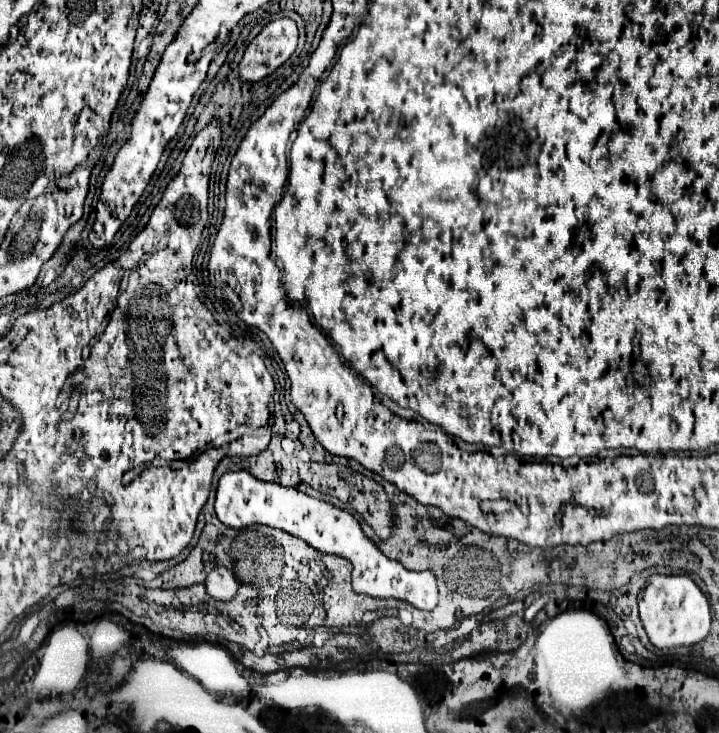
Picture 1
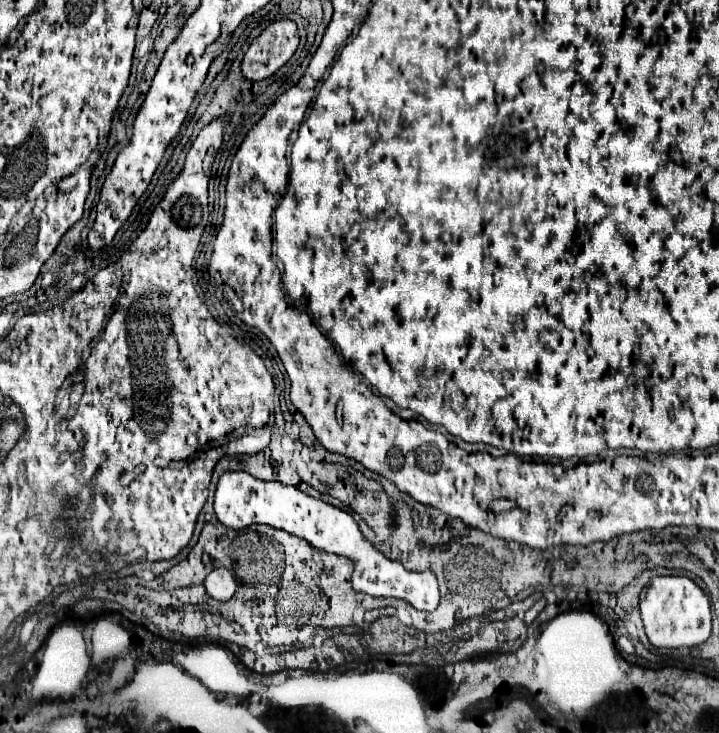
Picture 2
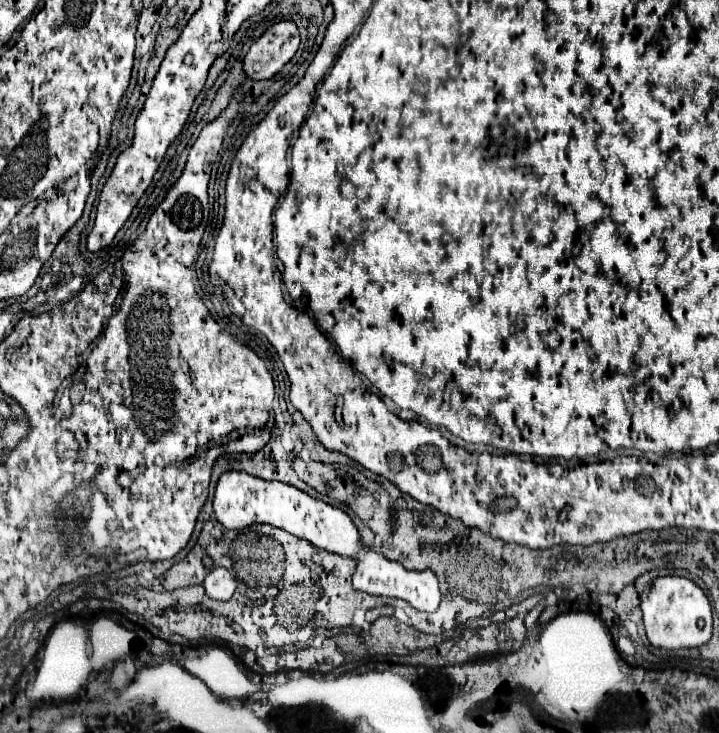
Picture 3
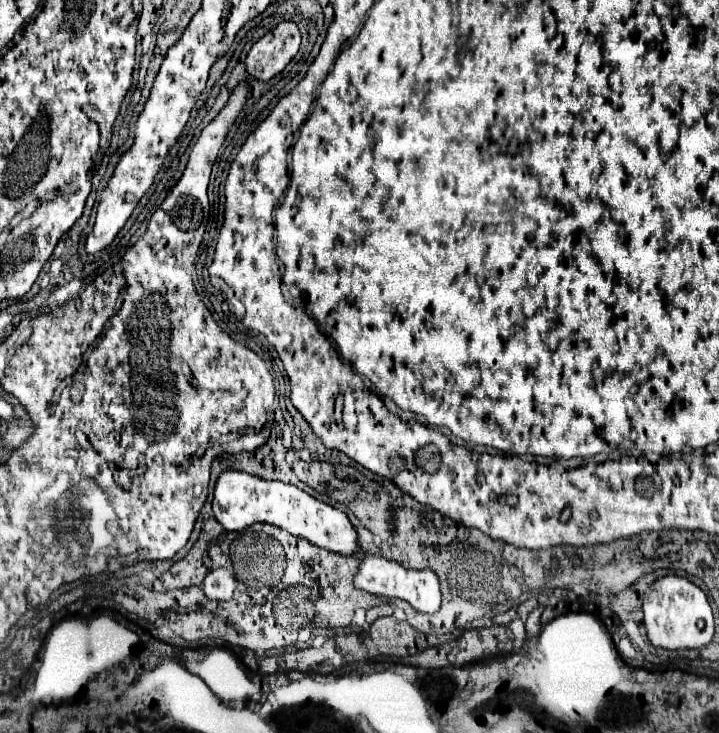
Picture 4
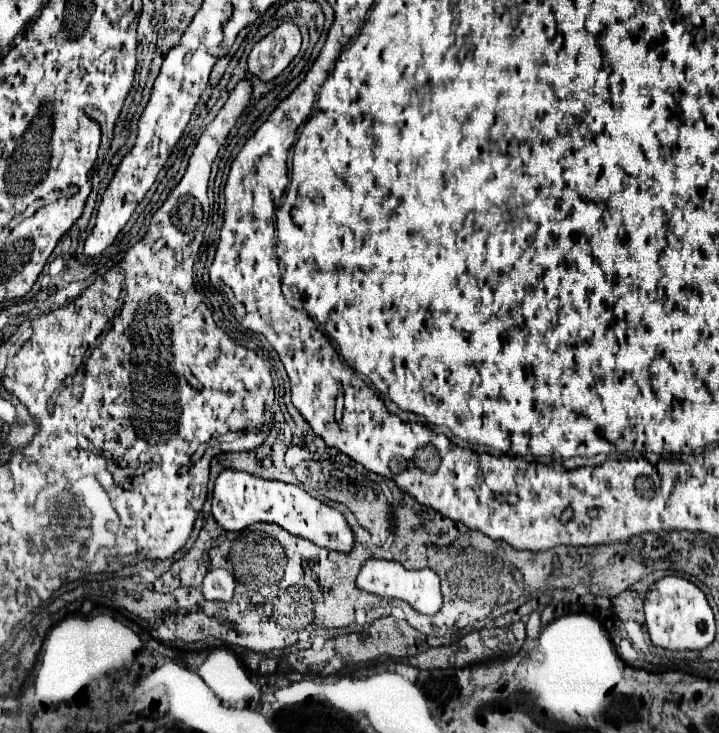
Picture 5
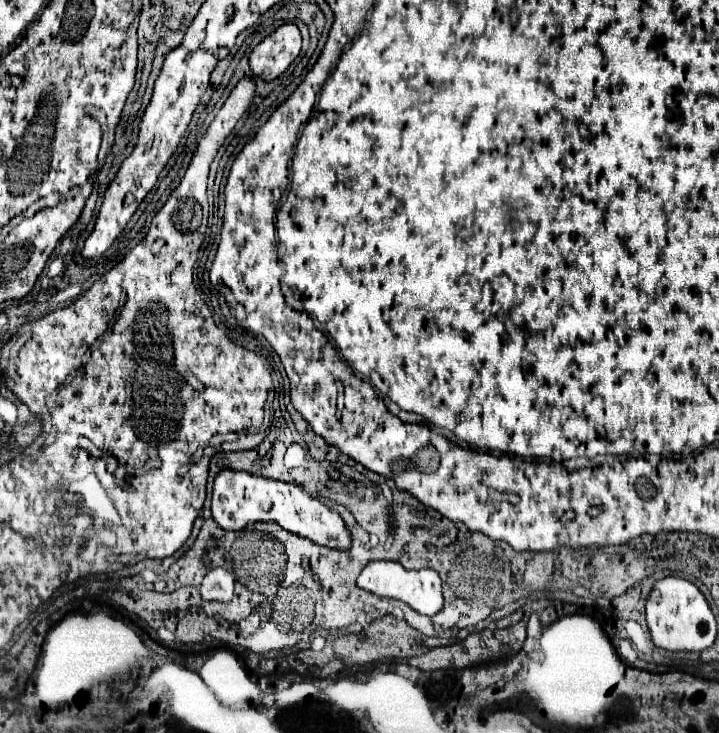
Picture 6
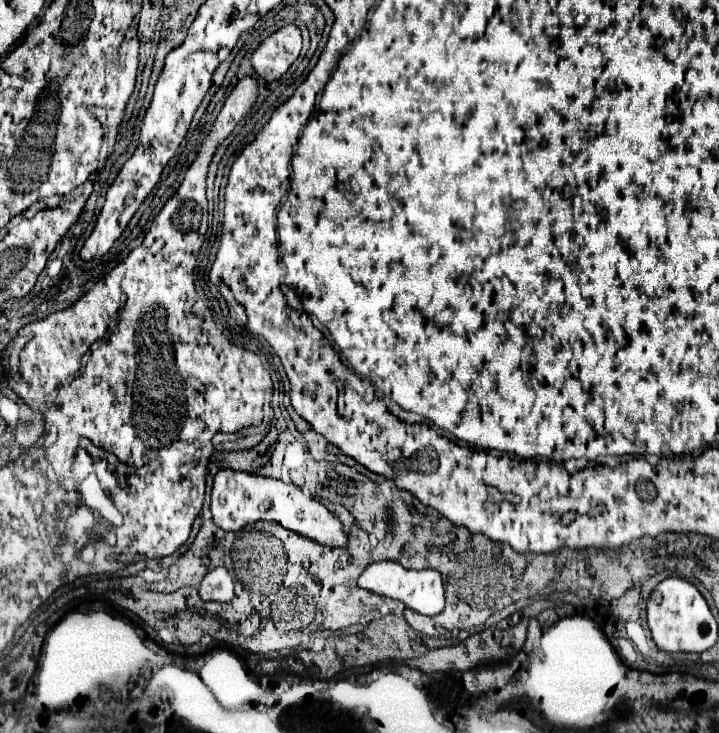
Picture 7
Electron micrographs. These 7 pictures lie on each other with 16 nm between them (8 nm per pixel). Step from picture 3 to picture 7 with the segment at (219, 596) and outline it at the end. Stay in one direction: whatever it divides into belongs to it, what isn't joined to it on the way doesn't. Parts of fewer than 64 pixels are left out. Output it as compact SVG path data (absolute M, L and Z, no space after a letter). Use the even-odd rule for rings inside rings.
M226 568L210 570L200 584L200 598L202 600L216 600L216 602L230 602L234 598L232 574Z

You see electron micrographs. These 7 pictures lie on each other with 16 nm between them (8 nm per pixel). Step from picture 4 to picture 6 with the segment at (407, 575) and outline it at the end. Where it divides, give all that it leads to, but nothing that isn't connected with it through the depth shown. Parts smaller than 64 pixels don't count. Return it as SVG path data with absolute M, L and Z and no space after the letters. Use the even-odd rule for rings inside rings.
M370 560L362 568L356 584L358 584L358 588L362 588L366 592L372 592L372 594L378 594L378 596L384 596L384 598L398 598L398 600L406 602L410 608L414 608L420 614L432 616L432 614L440 612L442 606L444 606L440 576L434 570L430 570L430 568L424 568L424 570L406 570L400 562Z

